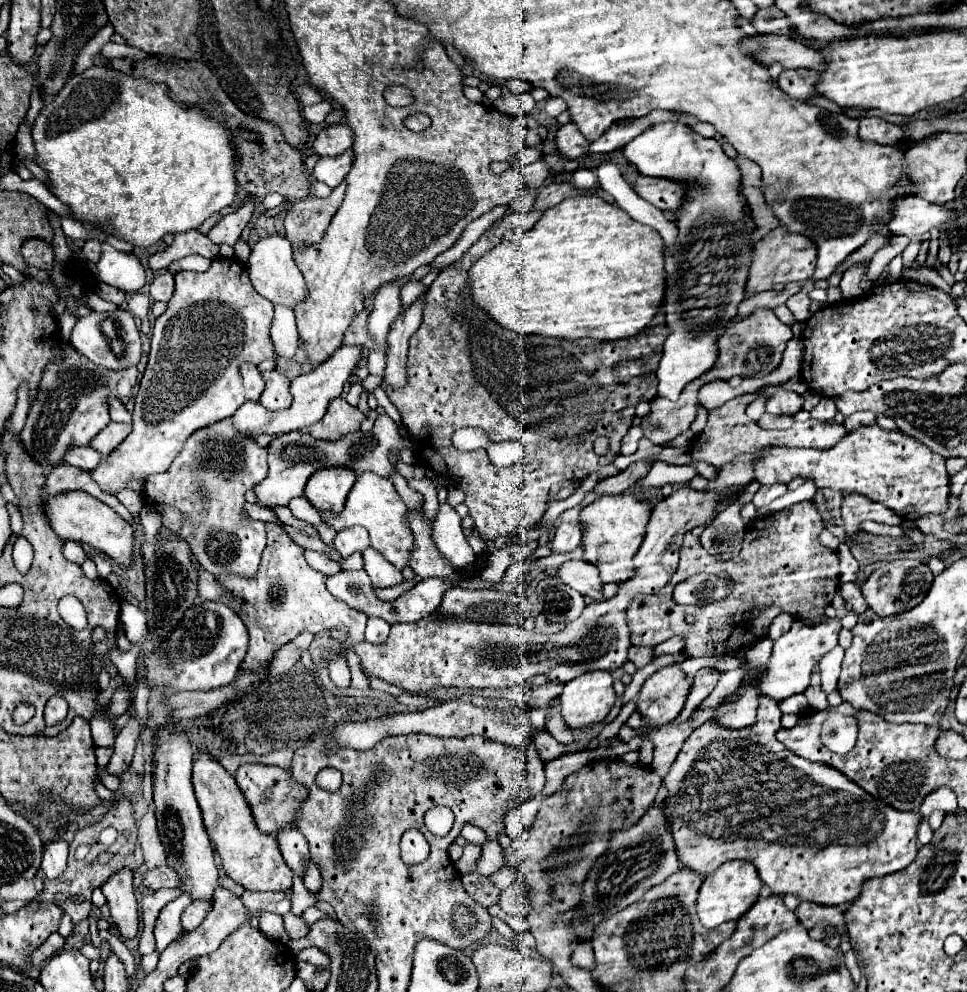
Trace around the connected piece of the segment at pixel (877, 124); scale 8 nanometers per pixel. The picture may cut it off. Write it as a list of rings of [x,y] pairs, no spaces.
[[[861,118],[859,136],[863,140],[881,144],[899,144],[905,140],[901,126],[895,126],[883,118]]]

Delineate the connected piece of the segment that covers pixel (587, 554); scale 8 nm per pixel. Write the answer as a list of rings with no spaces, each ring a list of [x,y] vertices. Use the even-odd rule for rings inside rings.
[[[633,494],[601,496],[579,512],[579,524],[583,534],[583,558],[599,568],[603,582],[621,582],[633,574],[633,556],[645,536],[651,506]]]

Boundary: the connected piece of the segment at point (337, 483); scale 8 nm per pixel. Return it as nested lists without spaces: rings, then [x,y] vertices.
[[[345,466],[321,468],[309,478],[305,486],[305,498],[317,510],[341,512],[341,508],[345,506],[347,494],[355,484],[355,478],[357,474]]]

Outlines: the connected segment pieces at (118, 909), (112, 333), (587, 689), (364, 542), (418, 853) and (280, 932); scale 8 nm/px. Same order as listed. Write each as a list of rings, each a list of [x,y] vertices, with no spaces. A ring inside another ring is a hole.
[[[117,870],[103,886],[101,892],[107,898],[111,910],[111,922],[117,926],[119,934],[133,938],[139,928],[139,904],[133,894],[133,870]]]
[[[117,308],[113,312],[91,312],[89,316],[79,318],[79,322],[71,332],[69,342],[91,362],[109,370],[125,370],[125,368],[137,366],[141,358],[141,332],[131,312],[123,308]]]
[[[607,670],[585,672],[563,684],[561,714],[569,728],[583,728],[601,722],[613,708],[617,694]]]
[[[353,526],[353,528],[337,532],[337,536],[333,540],[333,546],[339,550],[339,554],[343,558],[347,558],[353,552],[363,552],[369,546],[369,536],[367,536],[365,528]]]
[[[407,830],[401,836],[401,860],[405,862],[423,862],[429,856],[429,844],[419,830]]]
[[[261,912],[259,914],[259,930],[269,936],[271,940],[279,940],[279,942],[287,942],[285,930],[283,930],[283,918],[279,914],[273,912]]]

